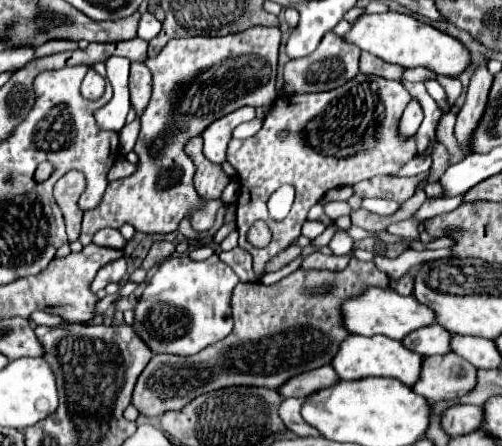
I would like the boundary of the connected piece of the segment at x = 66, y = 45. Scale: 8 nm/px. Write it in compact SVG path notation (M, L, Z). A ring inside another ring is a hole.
M52 40L52 42L42 44L42 46L36 50L36 56L34 56L34 58L44 58L44 56L48 56L48 54L66 52L66 50L76 50L76 48L78 48L76 42L70 42L70 40Z

